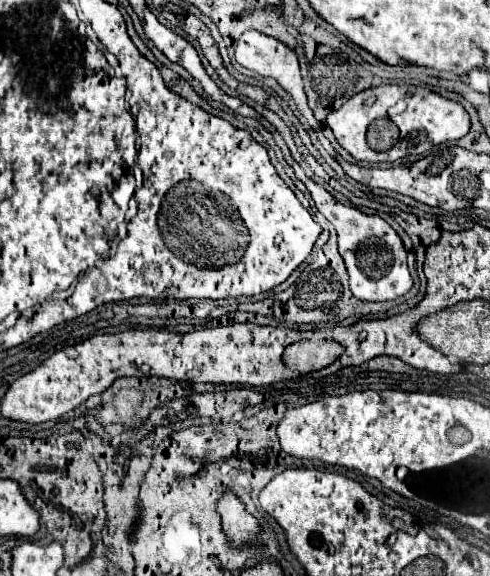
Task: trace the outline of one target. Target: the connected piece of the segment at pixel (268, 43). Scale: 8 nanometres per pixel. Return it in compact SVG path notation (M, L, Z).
M247 31L247 33L241 35L241 39L239 39L237 47L235 47L235 61L237 61L241 67L245 67L245 69L251 69L251 71L255 71L255 73L259 73L259 75L263 75L263 77L275 79L275 81L293 97L293 101L297 103L297 109L299 109L301 115L311 123L311 127L313 127L315 131L319 131L319 123L315 121L313 111L307 113L309 107L307 107L307 97L305 97L305 91L303 91L303 81L301 81L299 61L297 61L295 51L291 51L285 43L281 43L281 41L273 39L273 37L267 37L267 35L263 35L263 33L259 33L259 31Z

